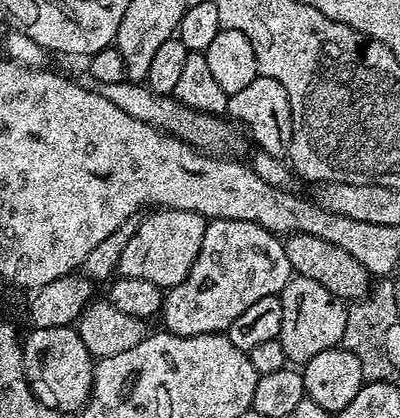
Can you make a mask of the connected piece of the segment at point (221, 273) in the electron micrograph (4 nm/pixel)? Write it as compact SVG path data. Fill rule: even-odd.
M212 219L205 229L205 237L201 237L201 253L197 253L197 261L189 269L185 281L181 285L170 288L163 297L161 312L162 326L173 335L218 335L226 333L229 325L249 309L261 297L278 295L292 277L287 248L284 240L271 231L261 229L261 225L236 219Z

